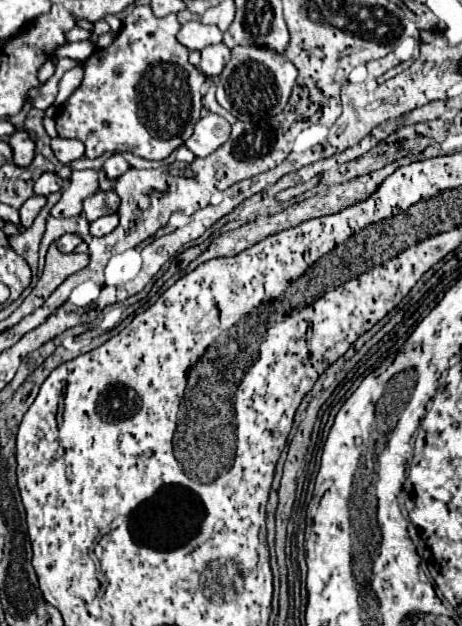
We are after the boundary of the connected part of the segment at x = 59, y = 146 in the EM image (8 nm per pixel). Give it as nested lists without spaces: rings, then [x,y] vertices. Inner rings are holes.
[[[56,137],[56,139],[52,139],[52,151],[58,157],[58,161],[64,163],[64,165],[84,157],[84,145],[80,141],[76,141],[76,139]]]

